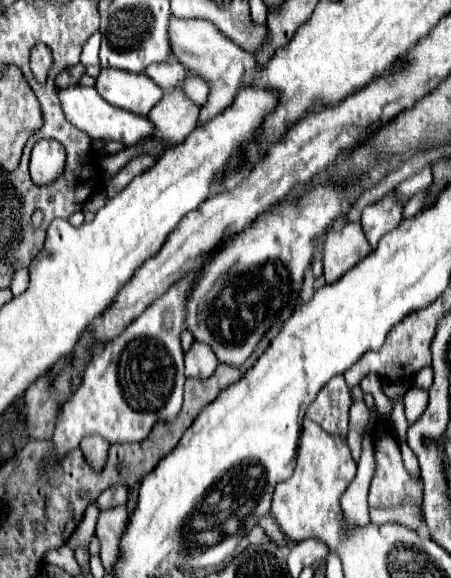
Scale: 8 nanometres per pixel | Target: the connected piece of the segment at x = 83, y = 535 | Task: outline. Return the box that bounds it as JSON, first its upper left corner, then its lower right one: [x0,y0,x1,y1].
[67,502,99,551]

